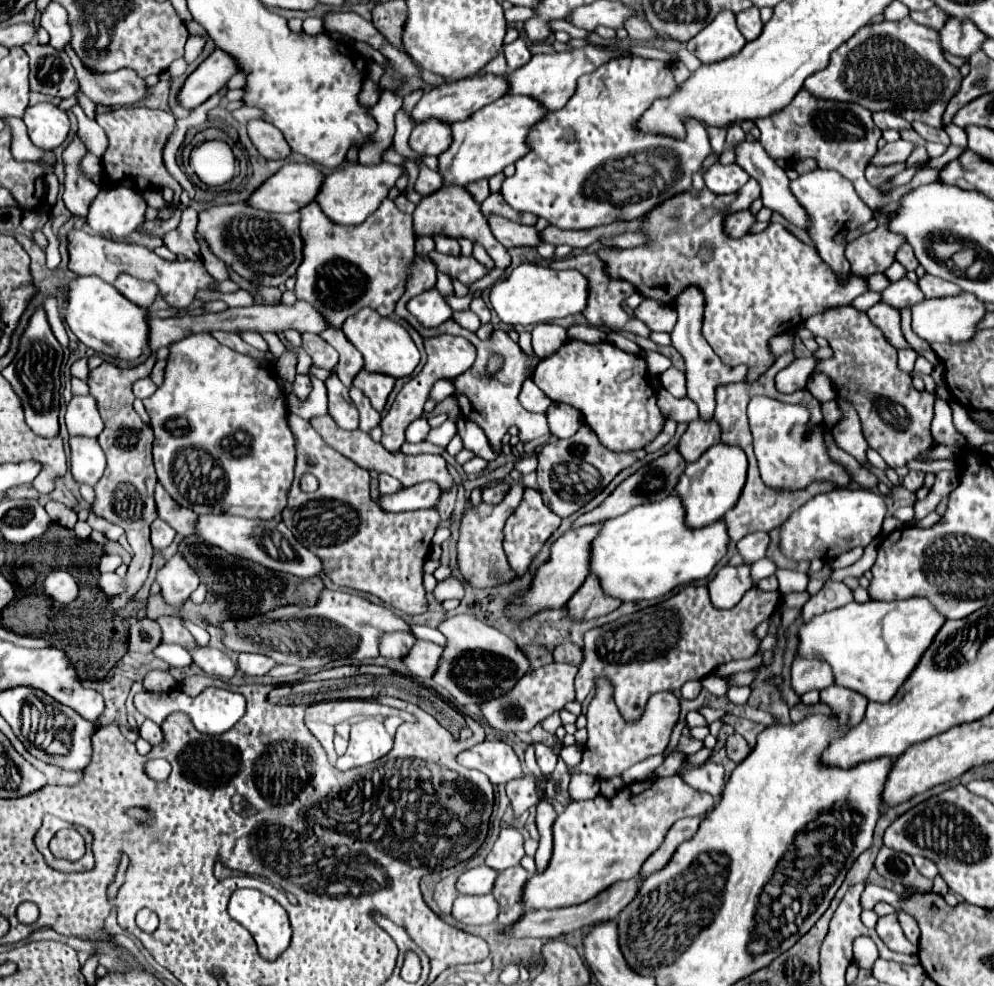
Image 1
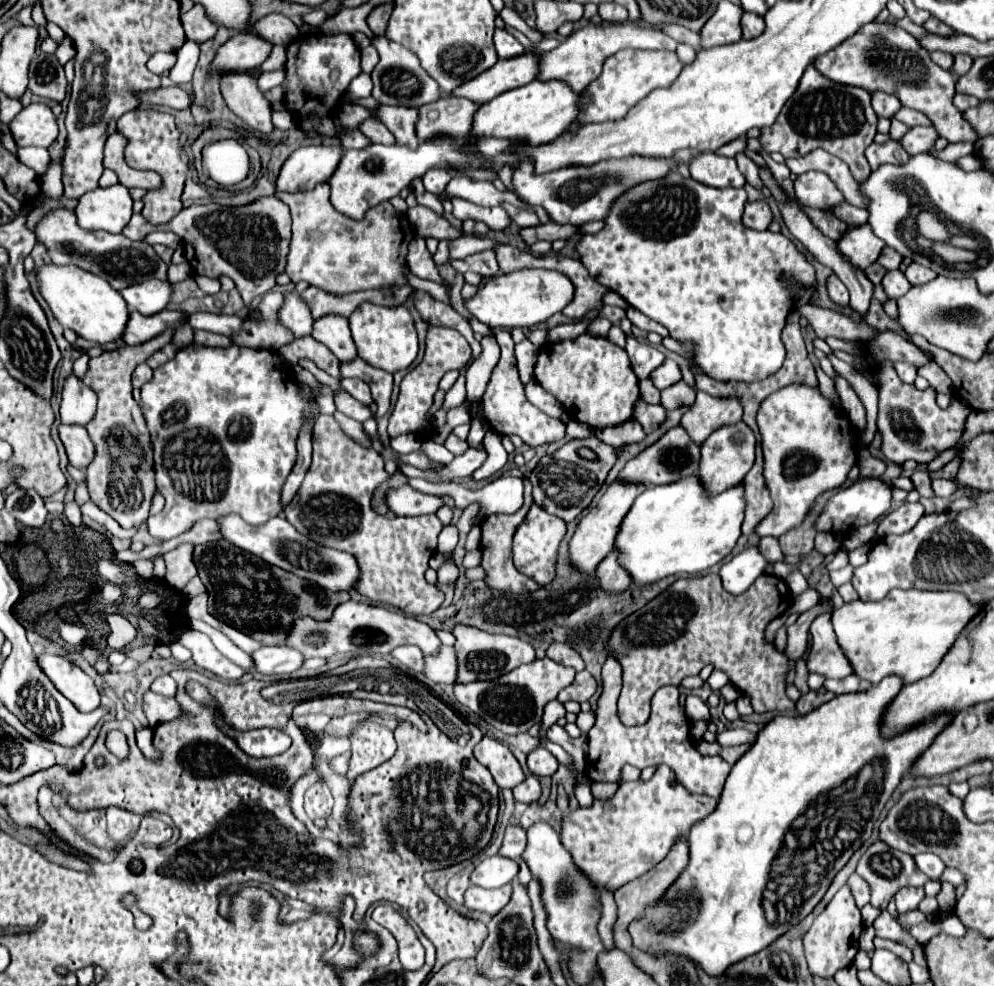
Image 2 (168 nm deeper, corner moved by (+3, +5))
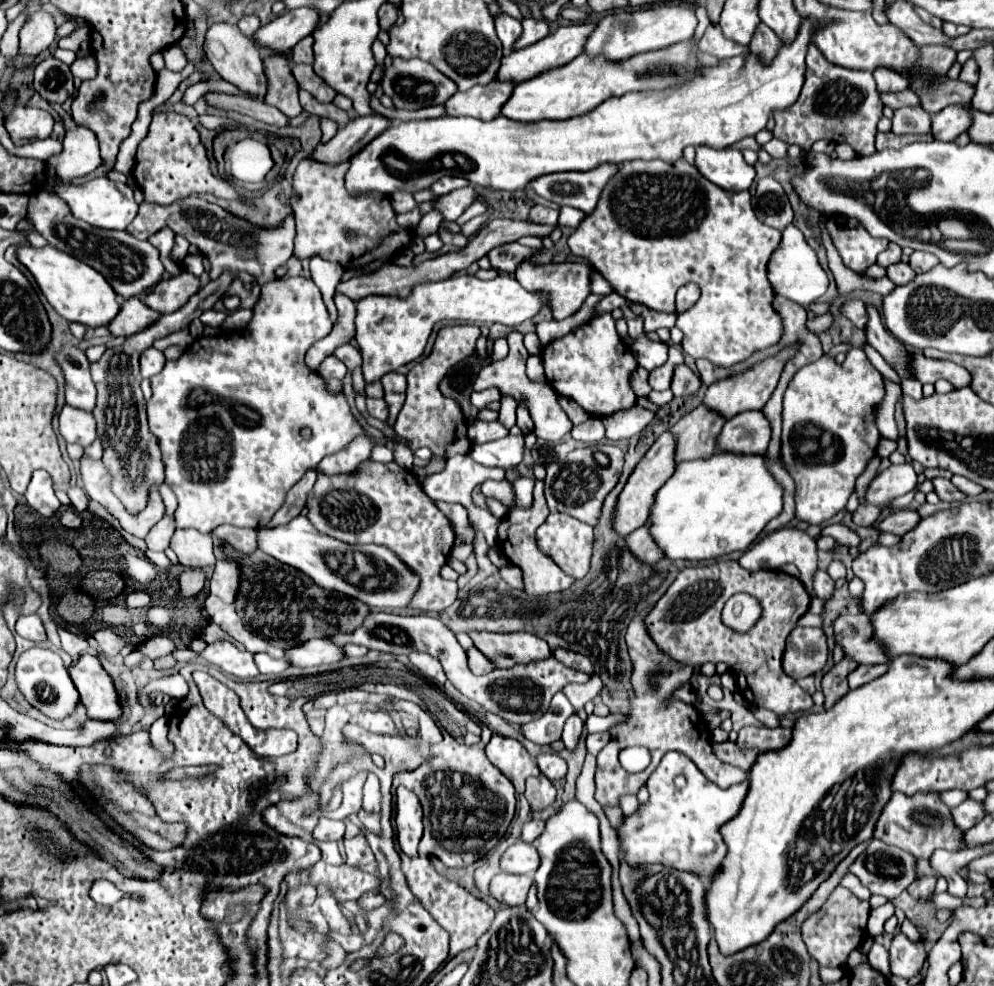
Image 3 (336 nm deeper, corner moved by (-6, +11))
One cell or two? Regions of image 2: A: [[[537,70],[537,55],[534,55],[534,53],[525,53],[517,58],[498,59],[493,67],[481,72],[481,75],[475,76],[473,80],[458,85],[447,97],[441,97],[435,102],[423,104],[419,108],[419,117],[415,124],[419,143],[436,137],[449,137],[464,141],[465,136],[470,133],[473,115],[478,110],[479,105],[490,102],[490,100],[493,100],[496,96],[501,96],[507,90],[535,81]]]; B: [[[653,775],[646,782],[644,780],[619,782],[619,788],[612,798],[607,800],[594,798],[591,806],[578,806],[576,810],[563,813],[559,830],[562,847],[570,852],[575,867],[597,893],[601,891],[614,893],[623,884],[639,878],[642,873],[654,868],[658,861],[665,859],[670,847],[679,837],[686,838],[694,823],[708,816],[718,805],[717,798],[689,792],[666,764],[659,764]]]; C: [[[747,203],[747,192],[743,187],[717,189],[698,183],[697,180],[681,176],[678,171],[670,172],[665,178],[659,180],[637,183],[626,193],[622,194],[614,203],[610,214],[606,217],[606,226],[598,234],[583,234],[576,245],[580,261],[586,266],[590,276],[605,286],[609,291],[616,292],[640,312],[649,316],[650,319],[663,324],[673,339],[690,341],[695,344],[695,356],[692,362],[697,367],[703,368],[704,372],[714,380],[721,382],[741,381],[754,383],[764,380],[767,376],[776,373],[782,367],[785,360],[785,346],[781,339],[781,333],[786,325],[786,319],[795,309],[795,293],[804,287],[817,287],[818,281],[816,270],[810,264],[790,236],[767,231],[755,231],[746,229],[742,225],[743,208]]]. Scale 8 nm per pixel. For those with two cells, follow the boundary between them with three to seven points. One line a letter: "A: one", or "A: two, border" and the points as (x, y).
A: two, border (450, 95), (466, 97), (479, 104)
B: one
C: one

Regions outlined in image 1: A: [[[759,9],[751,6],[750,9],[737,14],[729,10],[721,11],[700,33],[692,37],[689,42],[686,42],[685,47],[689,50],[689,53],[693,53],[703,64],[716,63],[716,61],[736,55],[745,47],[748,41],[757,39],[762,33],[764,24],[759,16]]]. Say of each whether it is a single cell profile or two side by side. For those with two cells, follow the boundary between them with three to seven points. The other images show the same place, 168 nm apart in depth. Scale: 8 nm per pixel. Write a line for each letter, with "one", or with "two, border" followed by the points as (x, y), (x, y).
A: two, border (736, 14), (736, 27), (747, 42)

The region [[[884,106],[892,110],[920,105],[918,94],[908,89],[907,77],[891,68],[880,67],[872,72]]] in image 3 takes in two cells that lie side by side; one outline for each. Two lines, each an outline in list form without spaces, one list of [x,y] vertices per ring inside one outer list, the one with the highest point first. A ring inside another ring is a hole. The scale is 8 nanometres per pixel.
[[[880,67],[873,70],[872,75],[879,93],[901,92],[908,89],[907,77],[899,71],[887,67]]]
[[[906,89],[901,92],[883,92],[879,94],[879,97],[881,97],[884,106],[889,106],[892,110],[920,105],[918,94],[915,94],[911,89]]]

